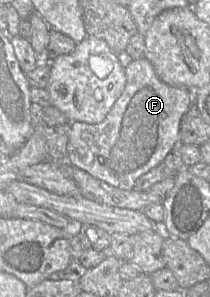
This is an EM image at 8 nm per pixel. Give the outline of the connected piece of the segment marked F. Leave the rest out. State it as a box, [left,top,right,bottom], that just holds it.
[67,58,193,190]

